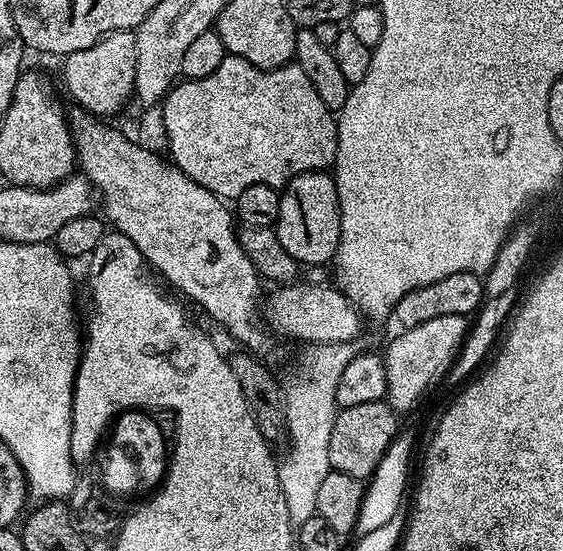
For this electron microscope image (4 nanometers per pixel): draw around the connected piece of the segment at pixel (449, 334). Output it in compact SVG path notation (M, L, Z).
M440 315L440 319L432 319L428 323L420 323L420 327L401 330L390 341L384 352L386 363L386 395L385 400L391 409L405 415L426 393L426 388L447 372L467 337L468 321L460 315Z

